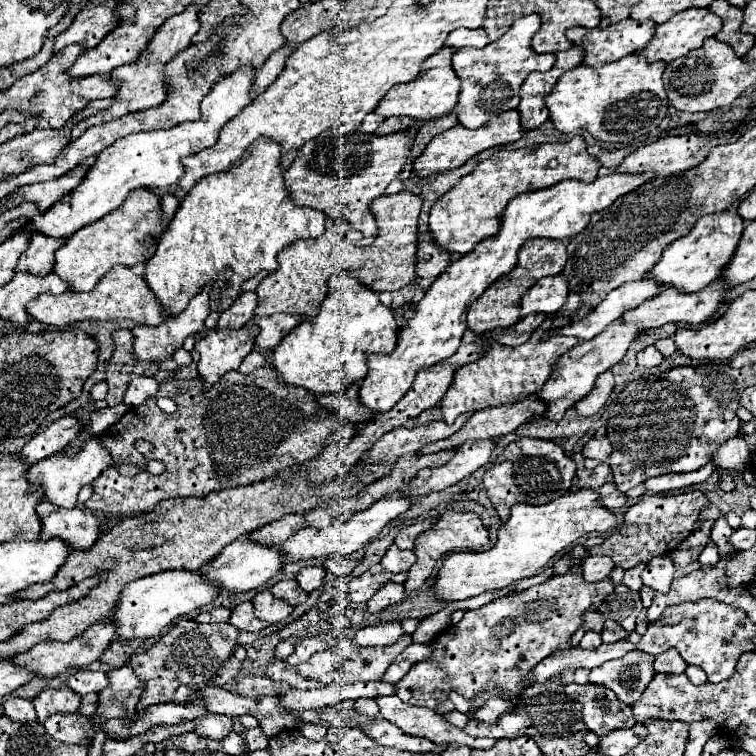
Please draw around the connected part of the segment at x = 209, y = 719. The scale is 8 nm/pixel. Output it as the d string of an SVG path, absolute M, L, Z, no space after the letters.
M211 714L211 716L201 716L195 718L195 732L201 738L211 738L211 740L223 740L231 732L231 718L223 714Z

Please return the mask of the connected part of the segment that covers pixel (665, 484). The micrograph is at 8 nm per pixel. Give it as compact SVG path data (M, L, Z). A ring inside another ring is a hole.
M709 460L705 466L701 466L695 472L687 472L687 474L671 474L671 476L657 476L651 480L645 480L645 486L651 494L661 494L661 492L671 492L677 488L685 488L685 486L693 486L693 484L703 484L715 470L715 462Z

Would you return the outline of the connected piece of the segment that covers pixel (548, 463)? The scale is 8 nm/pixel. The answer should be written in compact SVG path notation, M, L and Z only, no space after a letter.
M523 438L511 442L495 460L491 468L483 474L483 484L491 504L495 506L501 522L509 518L513 504L543 504L551 502L569 492L571 480L575 476L575 462L565 456L565 452L551 440Z

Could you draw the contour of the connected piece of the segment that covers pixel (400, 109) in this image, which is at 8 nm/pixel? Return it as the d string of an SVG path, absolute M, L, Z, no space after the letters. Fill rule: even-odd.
M441 48L435 56L427 58L427 64L423 64L419 78L415 78L411 84L399 84L387 92L387 96L379 102L375 108L377 114L389 118L389 116L411 116L415 120L427 120L427 118L439 118L447 112L453 110L457 104L457 94L459 94L459 78L455 76L455 70L451 68L451 56L455 54L455 48Z

